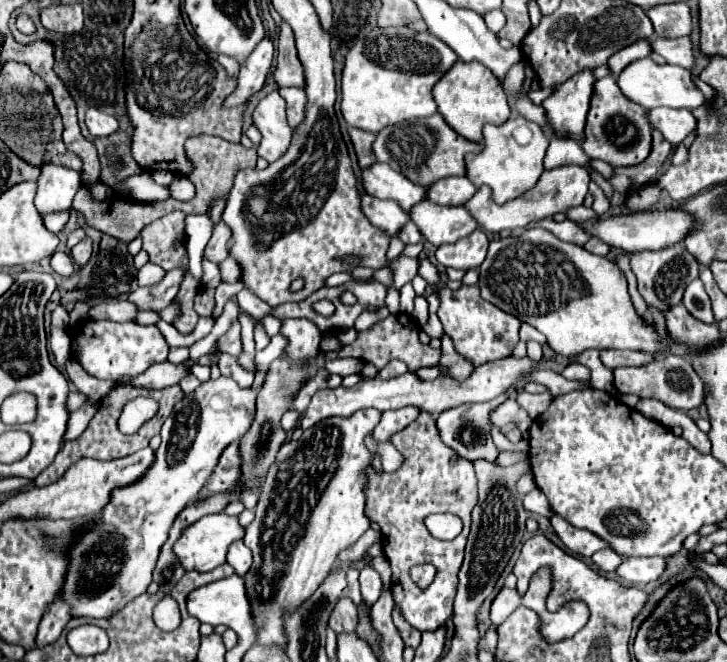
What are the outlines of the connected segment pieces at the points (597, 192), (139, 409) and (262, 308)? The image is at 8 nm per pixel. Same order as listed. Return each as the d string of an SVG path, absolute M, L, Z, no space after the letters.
M590 181L589 183L589 193L592 193L594 201L592 204L593 210L599 215L605 214L610 208L610 202L605 197L601 188L594 182Z
M135 398L125 404L117 428L123 434L135 434L149 418L153 418L157 412L157 402L151 398Z
M241 290L237 294L237 302L241 306L241 310L245 310L247 314L251 314L255 320L261 320L263 316L267 316L267 312L271 310L271 306L267 306L263 300L255 298L255 294L251 296L249 290Z

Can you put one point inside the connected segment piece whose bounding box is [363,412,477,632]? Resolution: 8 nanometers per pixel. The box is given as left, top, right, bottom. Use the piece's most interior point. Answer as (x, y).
(432, 479)

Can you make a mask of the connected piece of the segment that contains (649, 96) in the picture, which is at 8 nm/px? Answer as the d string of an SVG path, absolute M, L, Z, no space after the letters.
M649 56L647 58L639 58L635 62L631 62L627 68L623 68L623 72L617 78L617 84L621 88L621 92L633 100L635 104L641 104L643 108L657 108L657 106L669 106L669 108L687 108L687 110L695 110L699 108L705 100L701 90L695 86L695 82L691 80L689 70L679 68L679 66L671 66L671 64L655 64Z

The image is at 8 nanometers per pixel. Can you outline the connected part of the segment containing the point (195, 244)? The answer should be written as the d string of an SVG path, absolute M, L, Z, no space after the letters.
M185 216L185 234L187 234L187 256L189 256L189 272L195 280L201 280L203 268L203 248L211 238L213 224L207 216Z

